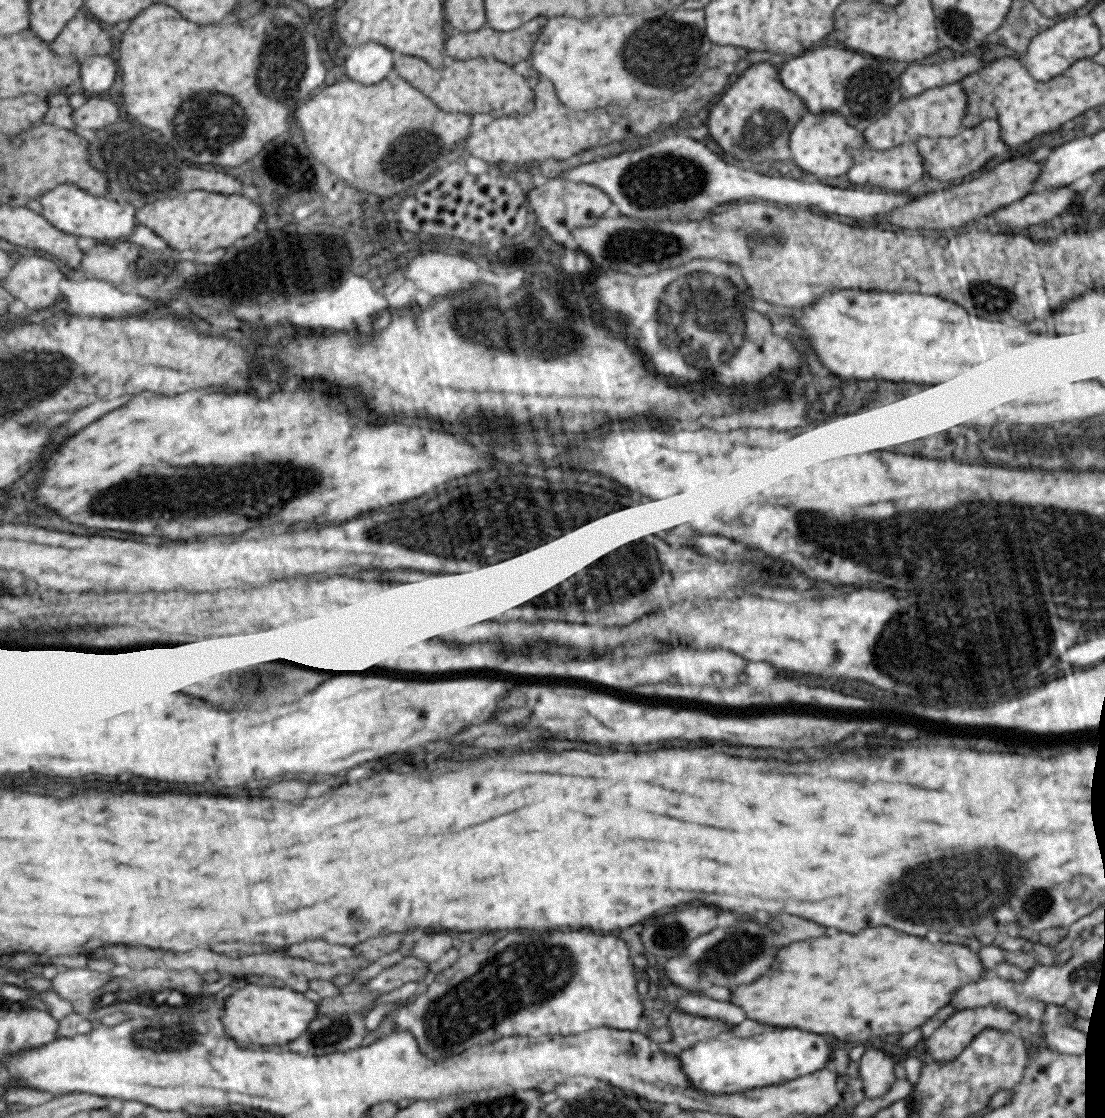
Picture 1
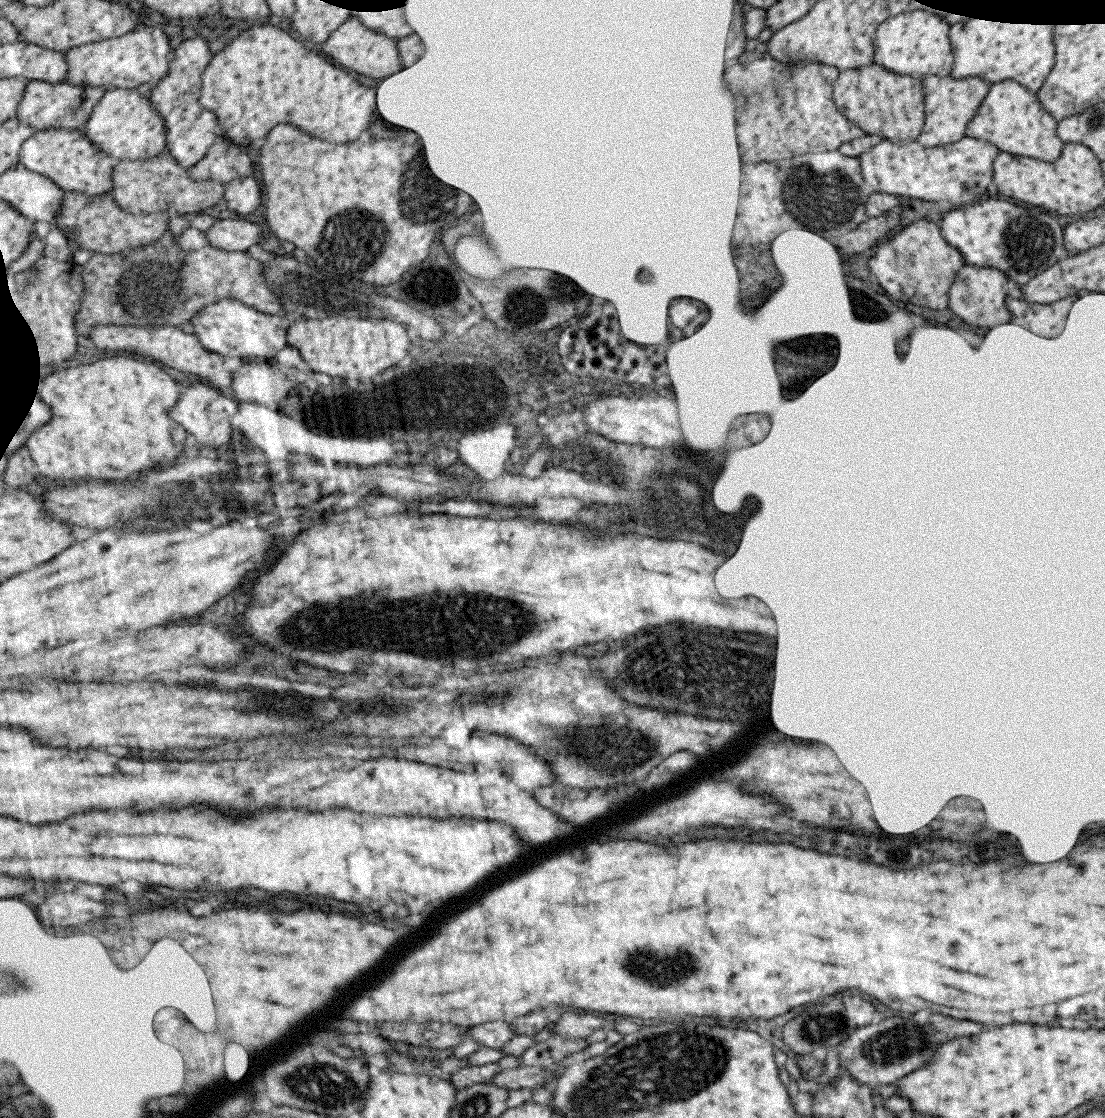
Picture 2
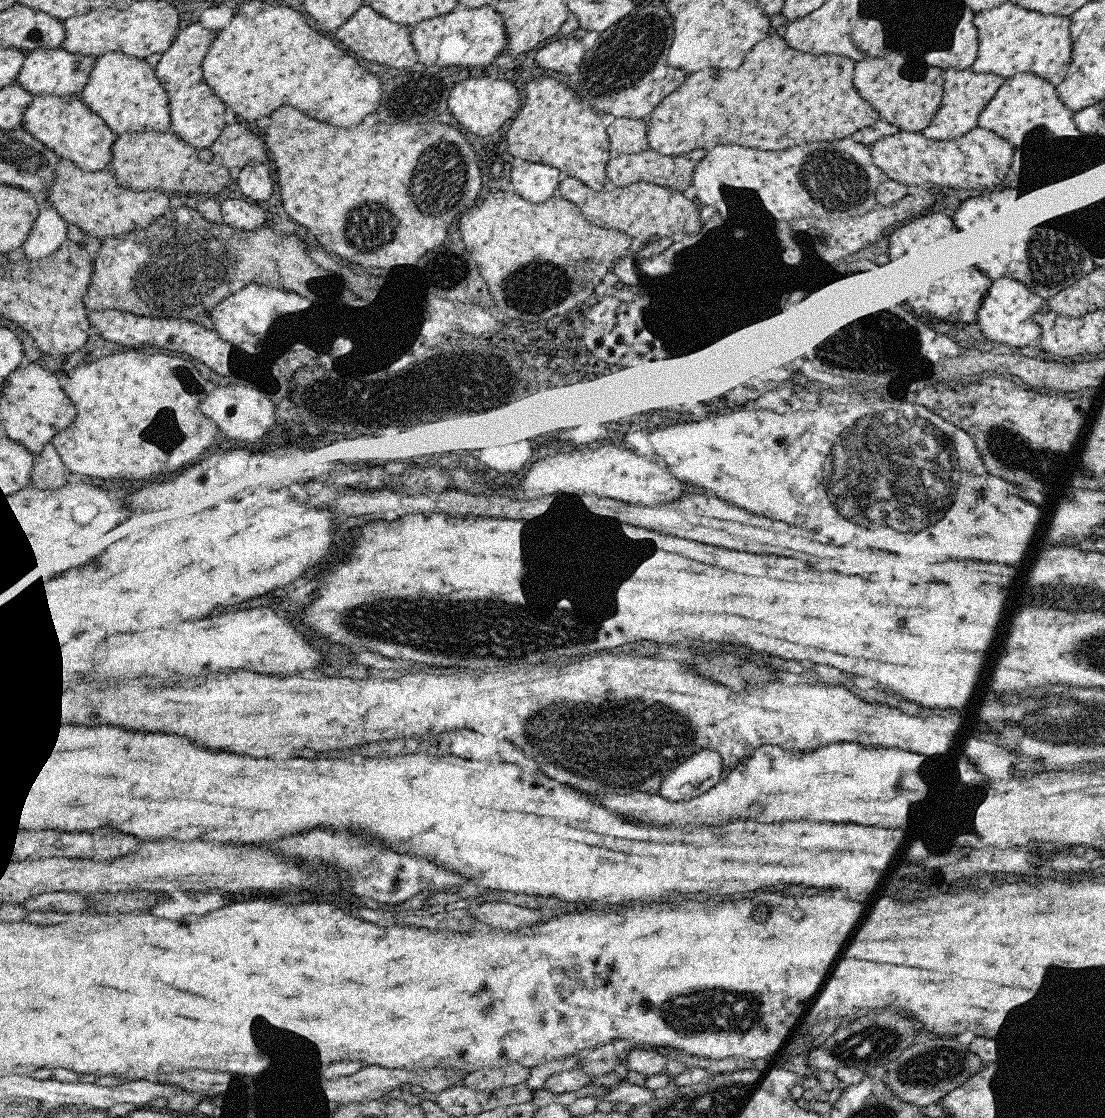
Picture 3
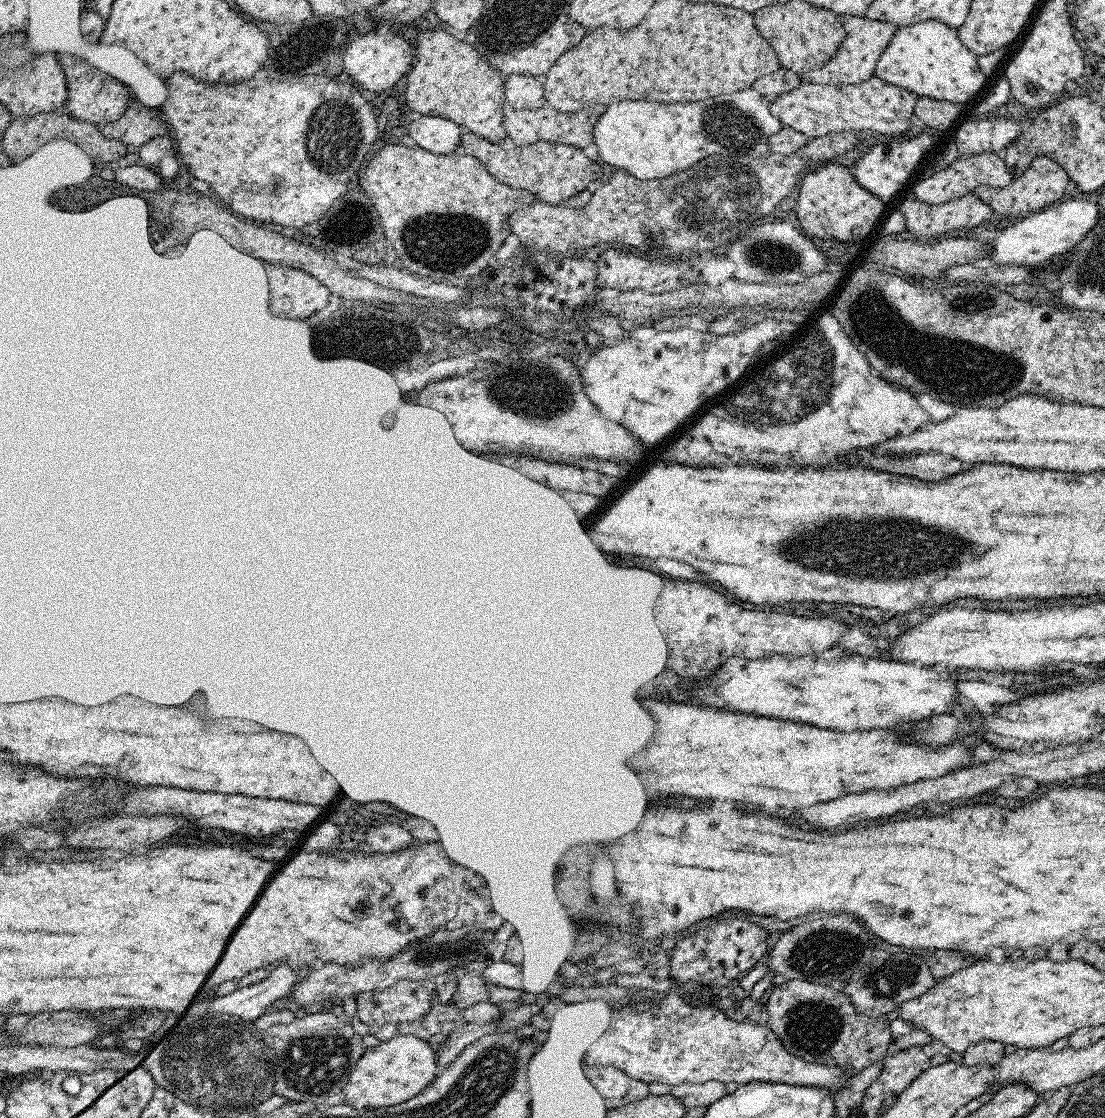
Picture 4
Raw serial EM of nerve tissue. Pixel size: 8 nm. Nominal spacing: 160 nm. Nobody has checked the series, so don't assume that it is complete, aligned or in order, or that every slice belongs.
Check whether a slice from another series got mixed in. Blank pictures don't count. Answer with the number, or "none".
none

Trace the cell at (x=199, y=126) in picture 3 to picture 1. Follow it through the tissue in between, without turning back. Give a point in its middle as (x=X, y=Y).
(x=54, y=3)

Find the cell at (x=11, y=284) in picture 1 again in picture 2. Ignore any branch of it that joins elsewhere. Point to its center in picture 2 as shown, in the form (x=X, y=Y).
(x=209, y=416)

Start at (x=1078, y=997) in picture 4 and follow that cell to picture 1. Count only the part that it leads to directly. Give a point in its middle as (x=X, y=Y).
(x=883, y=983)

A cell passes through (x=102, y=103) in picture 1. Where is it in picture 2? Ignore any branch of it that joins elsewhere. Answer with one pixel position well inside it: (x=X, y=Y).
(x=241, y=235)

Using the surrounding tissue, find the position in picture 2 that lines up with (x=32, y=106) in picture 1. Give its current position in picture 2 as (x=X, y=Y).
(x=185, y=224)

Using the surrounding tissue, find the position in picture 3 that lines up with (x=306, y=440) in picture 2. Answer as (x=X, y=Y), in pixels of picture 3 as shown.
(x=325, y=429)

